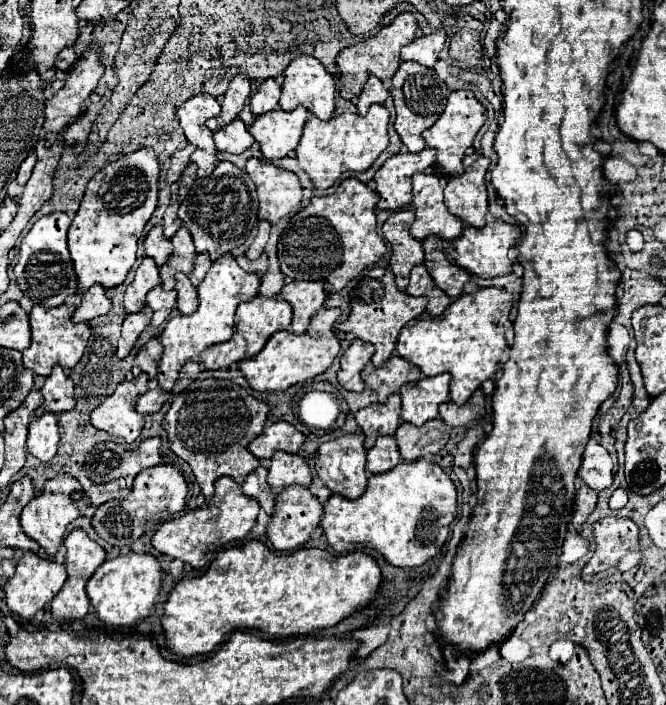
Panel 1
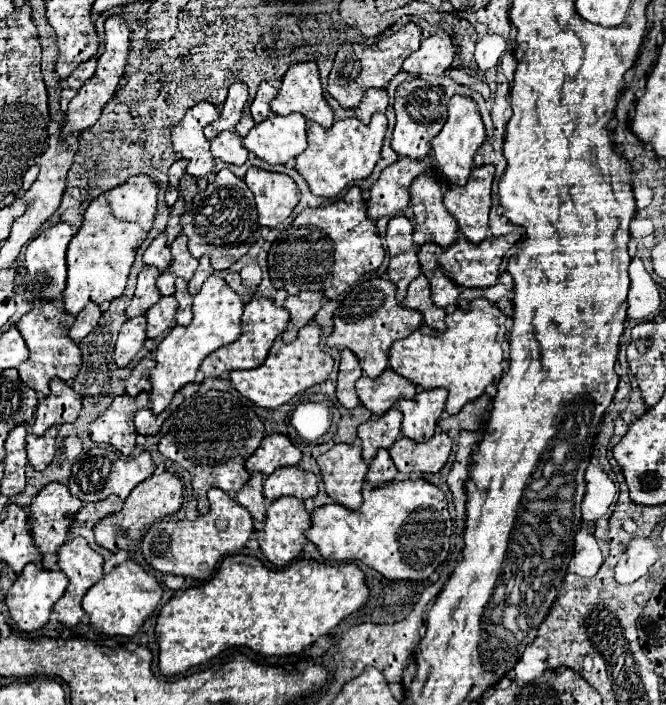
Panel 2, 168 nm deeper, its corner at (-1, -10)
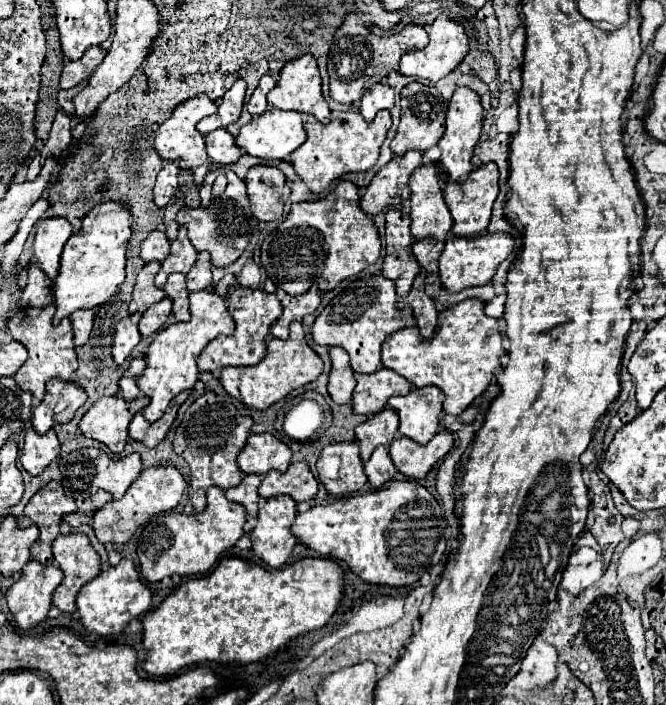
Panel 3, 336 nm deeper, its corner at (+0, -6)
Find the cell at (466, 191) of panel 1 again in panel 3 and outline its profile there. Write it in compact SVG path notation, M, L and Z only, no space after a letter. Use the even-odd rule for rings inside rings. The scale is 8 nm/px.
M494 162L472 170L468 180L462 184L448 182L444 188L444 200L448 204L452 218L454 218L452 234L454 236L476 236L476 234L486 232L490 216L492 216L492 204L494 204L496 196L498 196L498 168Z

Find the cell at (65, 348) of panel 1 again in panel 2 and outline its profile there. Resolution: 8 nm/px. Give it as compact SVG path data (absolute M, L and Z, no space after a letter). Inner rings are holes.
M47 302L37 304L31 312L27 312L19 322L17 328L21 332L21 336L27 342L29 348L29 358L17 368L21 380L31 386L33 390L41 392L41 394L49 394L49 380L51 378L61 378L61 380L73 380L81 368L81 350L77 346L77 342L73 342L69 338L69 328L73 326L75 316L53 306Z

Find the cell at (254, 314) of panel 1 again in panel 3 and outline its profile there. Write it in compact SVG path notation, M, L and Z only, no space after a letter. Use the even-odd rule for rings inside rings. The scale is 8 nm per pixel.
M236 284L228 290L228 310L232 312L232 320L236 322L236 332L232 336L218 336L214 338L198 356L198 368L202 372L218 374L226 366L252 366L258 364L266 356L266 336L270 332L272 322L278 320L282 314L282 304L278 302L276 294L268 294L264 290L252 290Z

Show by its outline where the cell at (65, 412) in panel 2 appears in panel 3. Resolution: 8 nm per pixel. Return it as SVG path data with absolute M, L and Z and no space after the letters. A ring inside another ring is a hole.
M66 380L46 382L46 396L32 412L32 424L36 432L46 434L56 424L66 424L74 418L74 412L86 402L82 386Z

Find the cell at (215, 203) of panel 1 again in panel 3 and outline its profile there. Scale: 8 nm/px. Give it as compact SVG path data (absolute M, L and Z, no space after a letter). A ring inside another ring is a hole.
M220 168L212 174L208 174L210 180L206 180L200 188L200 196L202 196L202 204L198 208L182 208L176 216L176 222L180 226L188 228L188 238L192 242L192 246L196 250L208 250L212 256L212 264L218 268L224 268L232 262L236 262L242 252L248 246L250 240L250 202L246 196L246 184L230 170L230 168ZM218 174L224 174L228 178L228 186L224 190L222 196L214 196L212 194L212 182Z

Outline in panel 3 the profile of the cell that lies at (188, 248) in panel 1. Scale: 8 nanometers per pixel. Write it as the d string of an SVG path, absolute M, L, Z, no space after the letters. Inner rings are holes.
M180 226L178 230L178 238L172 242L172 252L170 256L162 262L162 268L156 276L156 284L158 288L162 288L166 284L166 278L172 274L172 272L182 272L182 274L188 274L188 270L192 268L192 264L196 262L196 248L190 244L188 236L186 236L186 228Z

